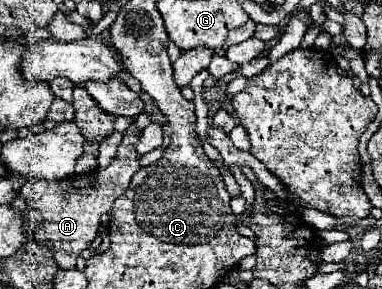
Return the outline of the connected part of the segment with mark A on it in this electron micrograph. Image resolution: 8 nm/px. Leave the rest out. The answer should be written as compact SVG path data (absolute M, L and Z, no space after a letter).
M131 124L123 142L119 144L119 152L115 160L105 170L97 168L89 174L71 176L69 180L63 180L63 182L35 180L23 186L21 196L25 200L31 200L31 206L39 210L45 218L43 226L39 226L39 230L35 230L33 236L53 252L53 260L57 262L59 268L63 270L75 268L79 254L87 250L89 244L95 240L101 226L101 216L113 208L113 202L119 198L119 194L123 194L123 190L127 190L131 176L139 170L141 156L135 154L135 142L139 140L137 136L139 136L139 130L135 124Z

